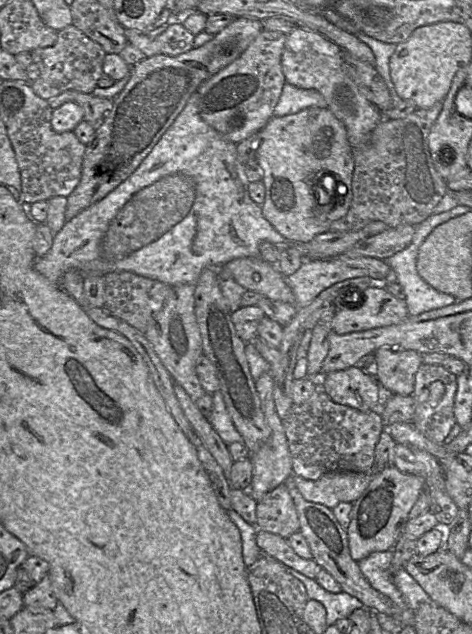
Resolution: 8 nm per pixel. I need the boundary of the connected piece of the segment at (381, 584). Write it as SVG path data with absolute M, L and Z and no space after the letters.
M393 550L378 551L357 563L361 573L375 590L388 596L399 607L408 608L404 596L393 582L392 559Z

